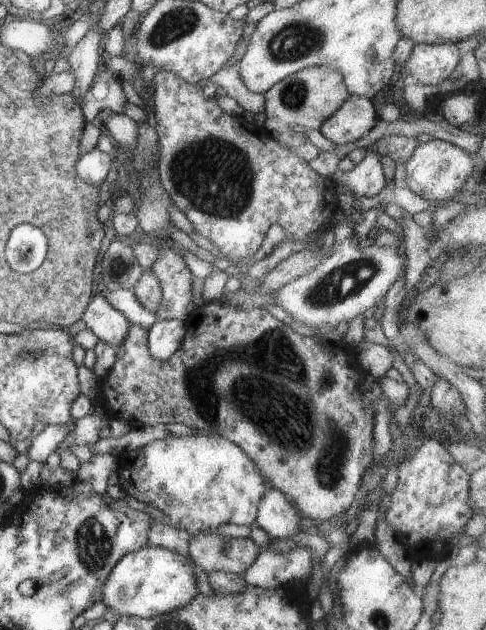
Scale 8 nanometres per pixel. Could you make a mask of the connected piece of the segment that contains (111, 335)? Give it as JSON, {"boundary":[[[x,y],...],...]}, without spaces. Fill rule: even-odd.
{"boundary":[[[105,292],[96,295],[82,314],[86,328],[105,344],[119,348],[130,329],[130,322],[113,308],[106,299]]]}

